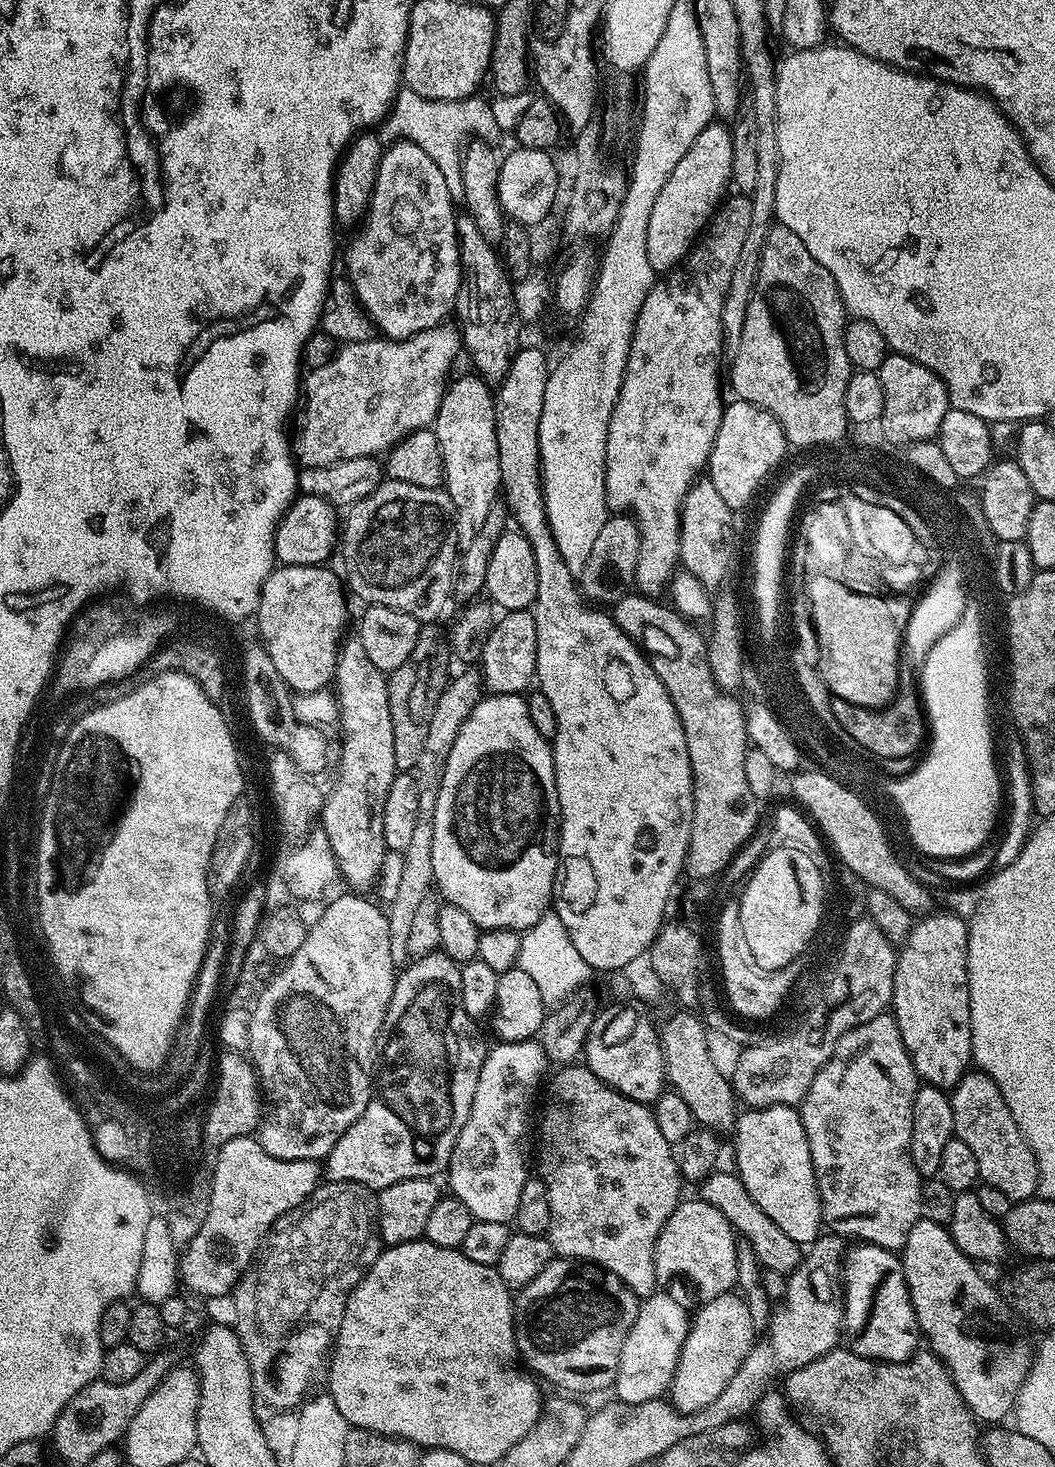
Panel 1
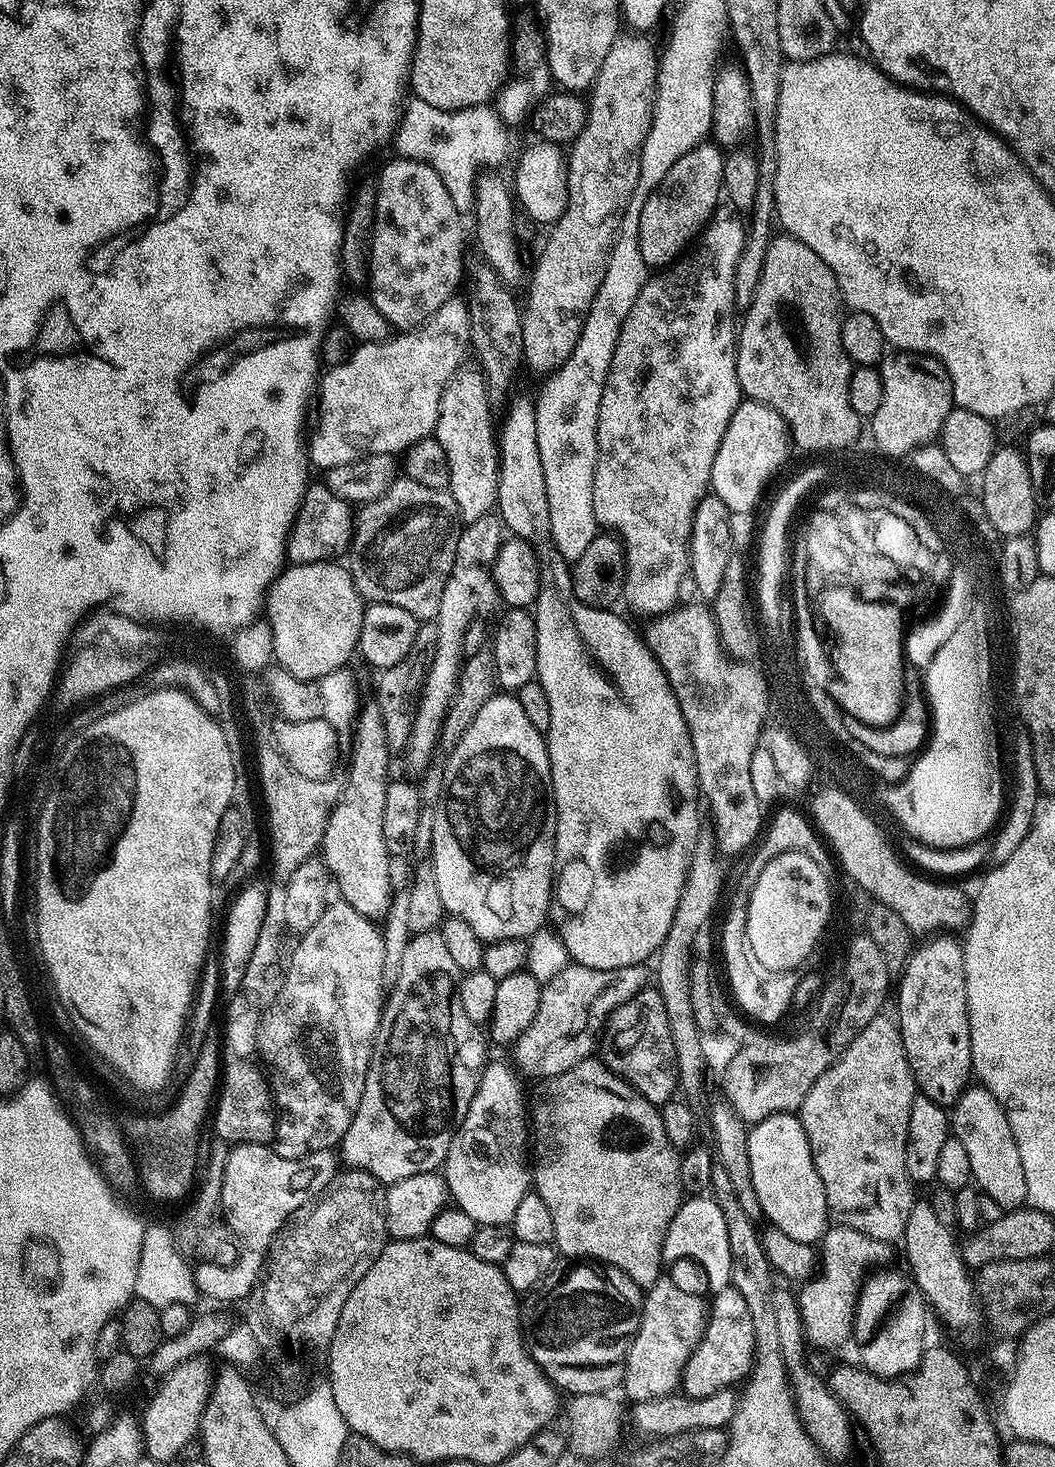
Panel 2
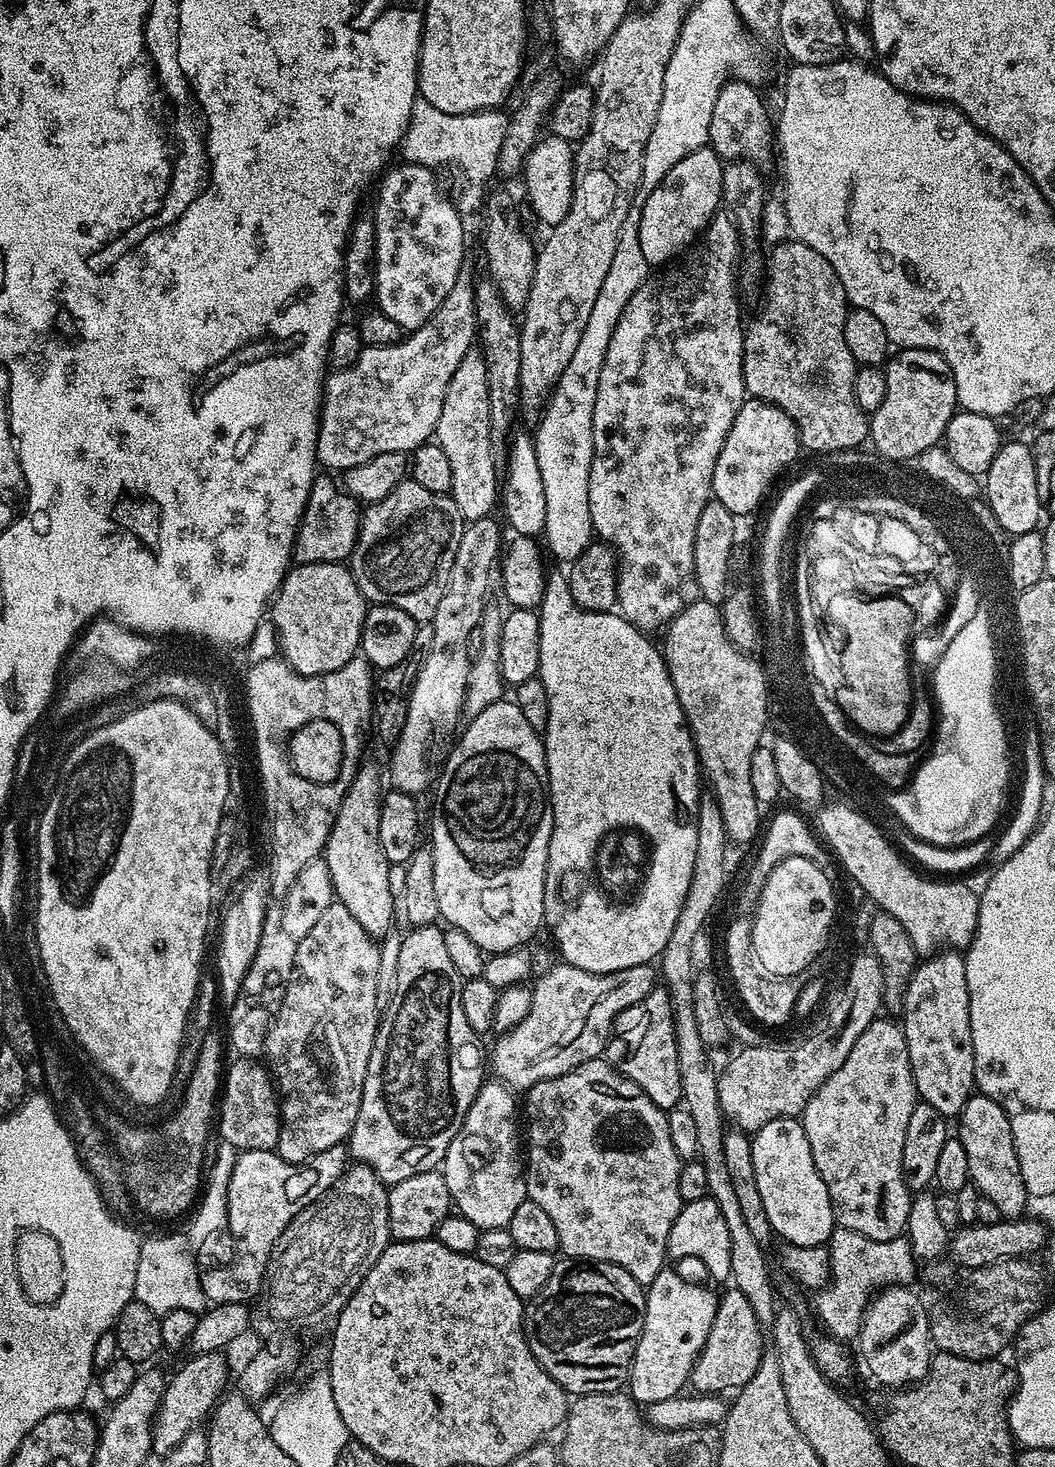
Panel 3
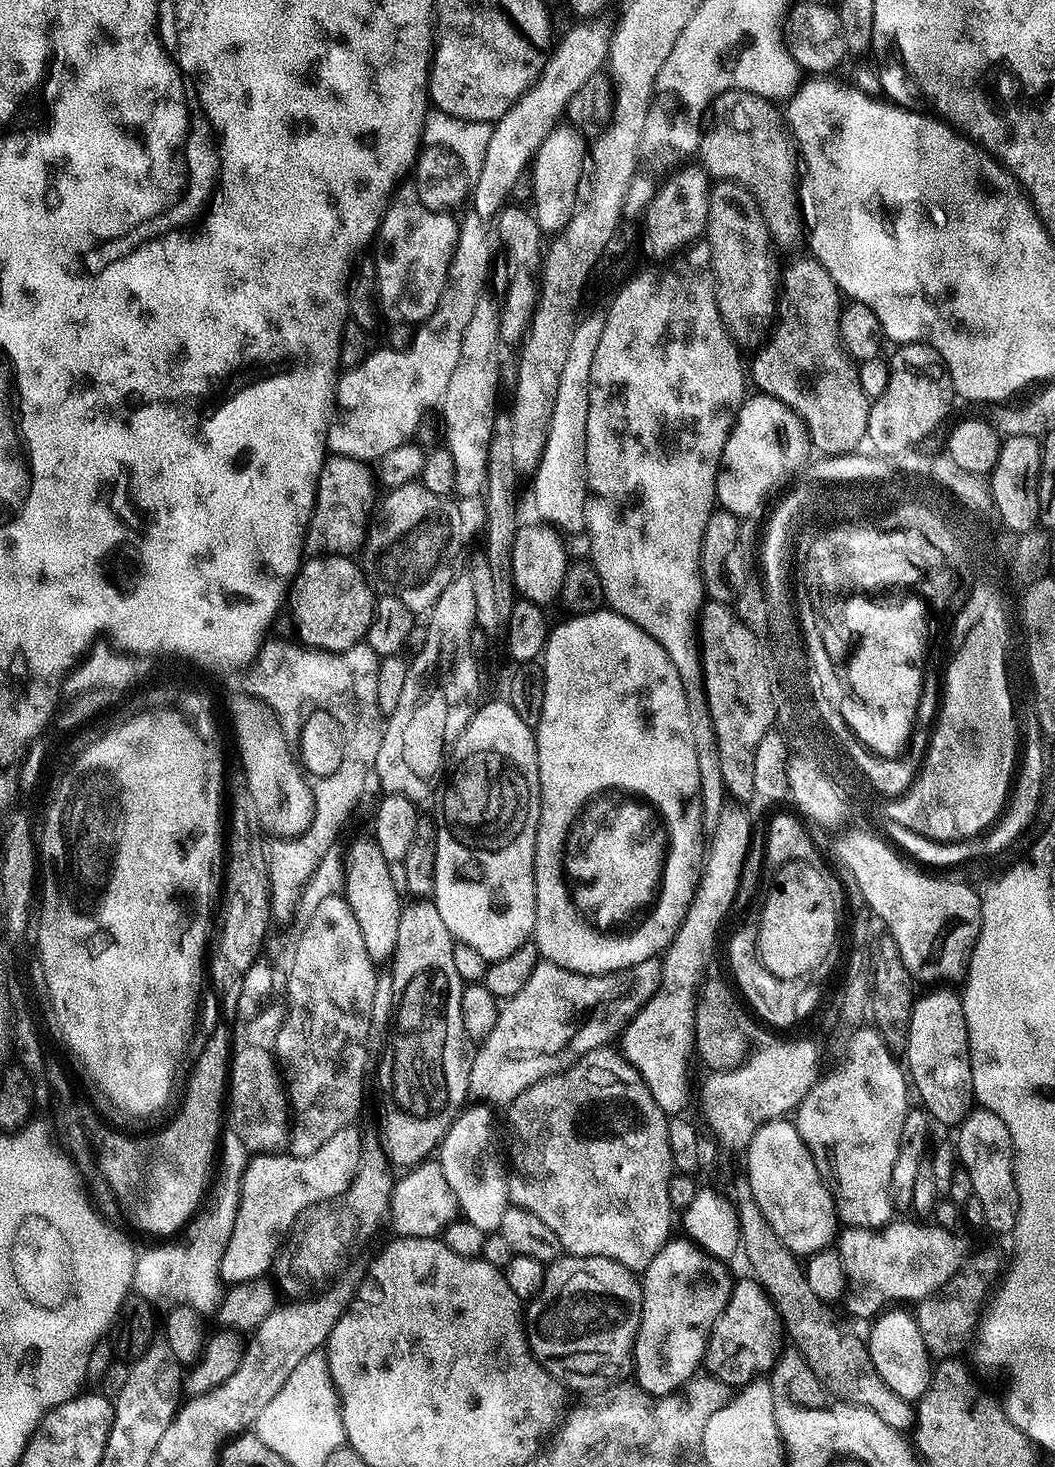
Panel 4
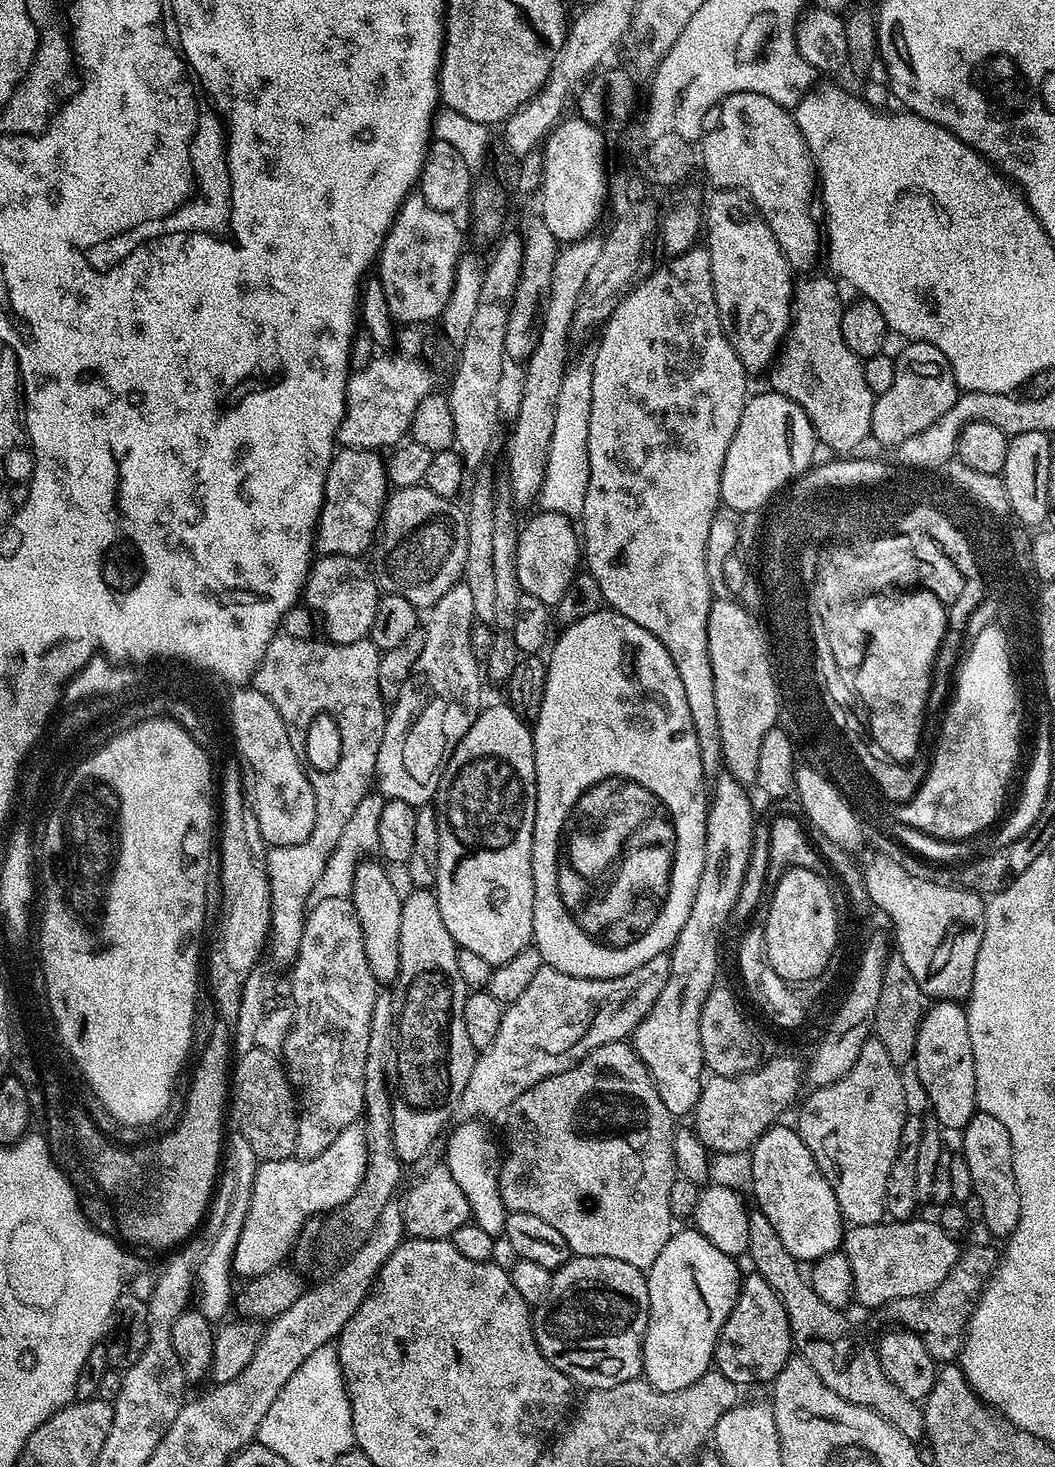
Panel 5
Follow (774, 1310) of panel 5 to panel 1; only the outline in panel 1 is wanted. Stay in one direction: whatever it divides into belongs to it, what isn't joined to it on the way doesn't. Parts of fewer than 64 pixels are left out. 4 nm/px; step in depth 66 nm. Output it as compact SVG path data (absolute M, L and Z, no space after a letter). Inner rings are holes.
M735 1291L723 1292L699 1306L701 1308L691 1317L670 1389L670 1403L679 1412L697 1412L710 1406L714 1398L726 1390L730 1378L738 1374L738 1366L742 1366L758 1336L743 1295Z

